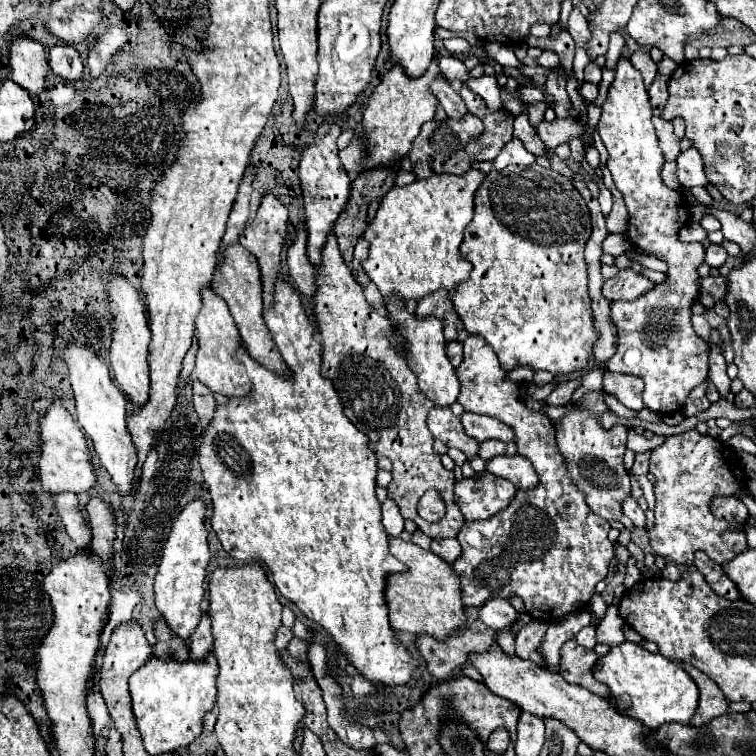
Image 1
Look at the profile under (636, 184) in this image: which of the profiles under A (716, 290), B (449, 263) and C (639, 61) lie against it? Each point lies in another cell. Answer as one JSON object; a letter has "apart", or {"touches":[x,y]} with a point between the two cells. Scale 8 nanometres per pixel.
{"A":{"touches":[699,289]},"B":"apart","C":{"touches":[633,65]}}

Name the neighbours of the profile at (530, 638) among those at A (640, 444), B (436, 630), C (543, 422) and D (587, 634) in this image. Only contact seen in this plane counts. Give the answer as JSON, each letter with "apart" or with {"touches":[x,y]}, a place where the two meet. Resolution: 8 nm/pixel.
{"A":"apart","B":"apart","C":{"touches":[540,620]},"D":"apart"}

